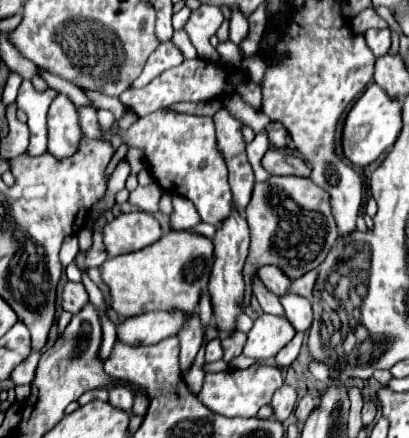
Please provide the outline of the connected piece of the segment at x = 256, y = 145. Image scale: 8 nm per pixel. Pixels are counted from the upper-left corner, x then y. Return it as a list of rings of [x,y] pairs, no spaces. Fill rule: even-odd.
[[[257,133],[255,138],[246,145],[246,154],[249,163],[251,163],[255,181],[265,181],[269,173],[261,167],[261,159],[269,149],[269,137],[265,133]]]

